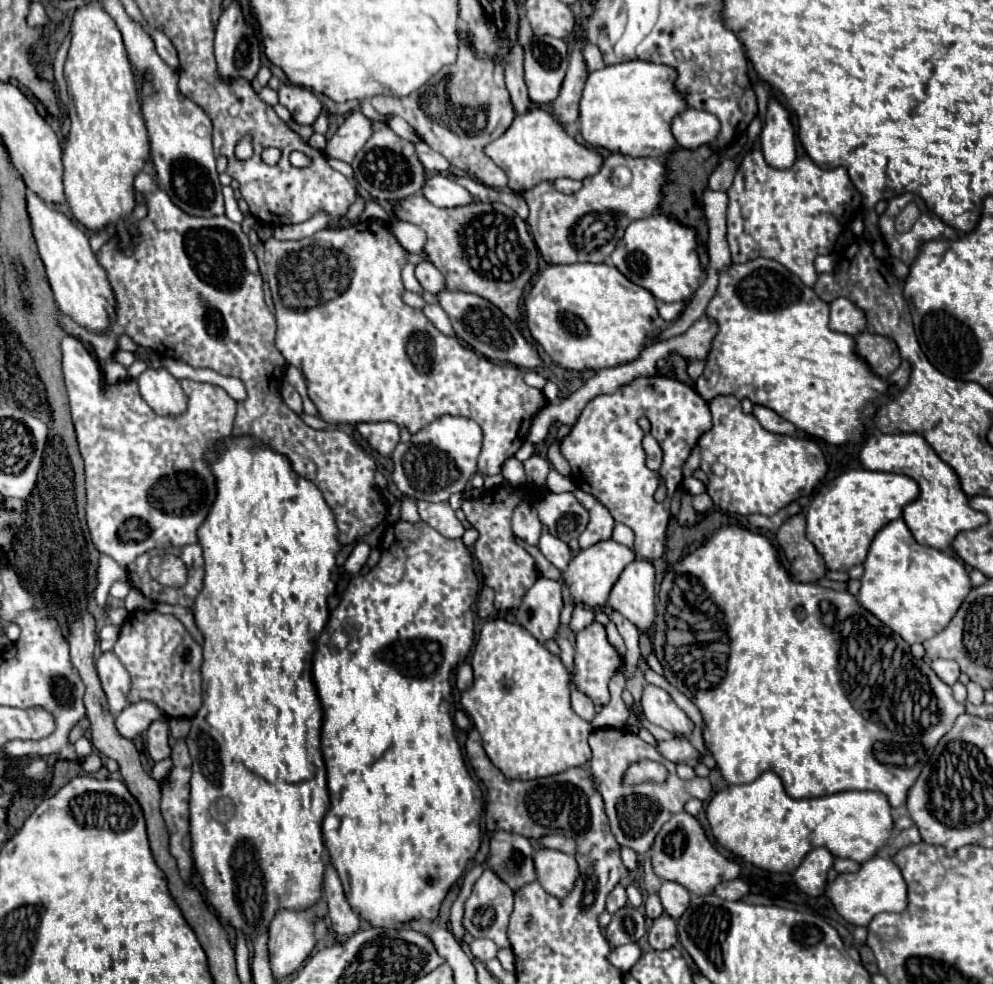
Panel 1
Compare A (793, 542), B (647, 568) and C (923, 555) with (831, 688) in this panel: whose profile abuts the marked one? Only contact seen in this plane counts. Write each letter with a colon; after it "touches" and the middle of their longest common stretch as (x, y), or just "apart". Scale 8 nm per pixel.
A: touches (797, 581)
B: touches (655, 616)
C: touches (882, 622)

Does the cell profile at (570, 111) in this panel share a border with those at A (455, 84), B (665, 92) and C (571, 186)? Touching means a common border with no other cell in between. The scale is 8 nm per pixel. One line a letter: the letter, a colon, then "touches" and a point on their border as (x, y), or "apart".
A: apart
B: touches (580, 97)
C: apart

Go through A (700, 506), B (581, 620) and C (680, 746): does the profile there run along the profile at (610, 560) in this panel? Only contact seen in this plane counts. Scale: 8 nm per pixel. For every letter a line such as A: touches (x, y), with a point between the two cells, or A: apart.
A: apart
B: touches (585, 606)
C: apart

